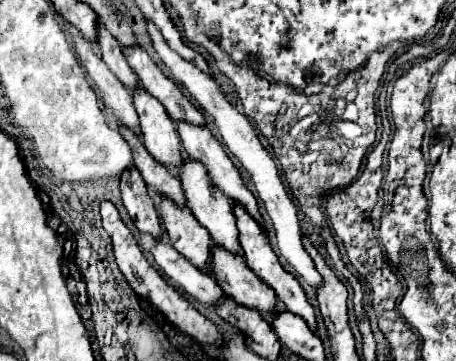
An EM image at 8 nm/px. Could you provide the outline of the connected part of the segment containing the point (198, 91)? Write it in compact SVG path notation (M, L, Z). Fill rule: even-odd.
M148 24L148 32L150 32L150 36L152 36L152 42L154 42L156 52L160 54L162 62L170 68L174 80L180 82L180 84L190 92L190 96L196 100L198 108L200 108L206 116L212 116L212 120L214 120L214 124L216 124L216 128L218 128L218 132L220 132L220 136L222 136L224 146L230 148L230 152L240 160L240 164L252 174L256 192L258 192L260 200L264 202L266 212L268 212L268 216L270 216L270 220L272 220L272 224L274 224L274 228L276 228L276 238L278 238L280 254L286 258L286 262L288 262L310 286L318 286L322 280L320 280L320 274L318 274L316 268L314 268L312 258L308 256L308 252L306 252L304 246L302 246L302 232L300 232L300 224L298 224L298 216L296 216L296 206L294 206L294 202L290 200L290 196L286 194L284 184L282 184L282 180L280 180L280 176L278 176L278 168L276 168L274 160L270 158L270 154L264 150L264 146L260 144L260 140L258 140L258 136L256 136L256 132L254 132L250 120L248 120L244 114L236 112L236 108L226 100L226 96L222 94L220 86L216 84L216 80L214 80L212 76L208 76L208 74L196 70L196 66L192 66L192 62L184 62L176 52L172 52L172 50L166 46L164 38L160 38L160 32L156 30L156 26Z

